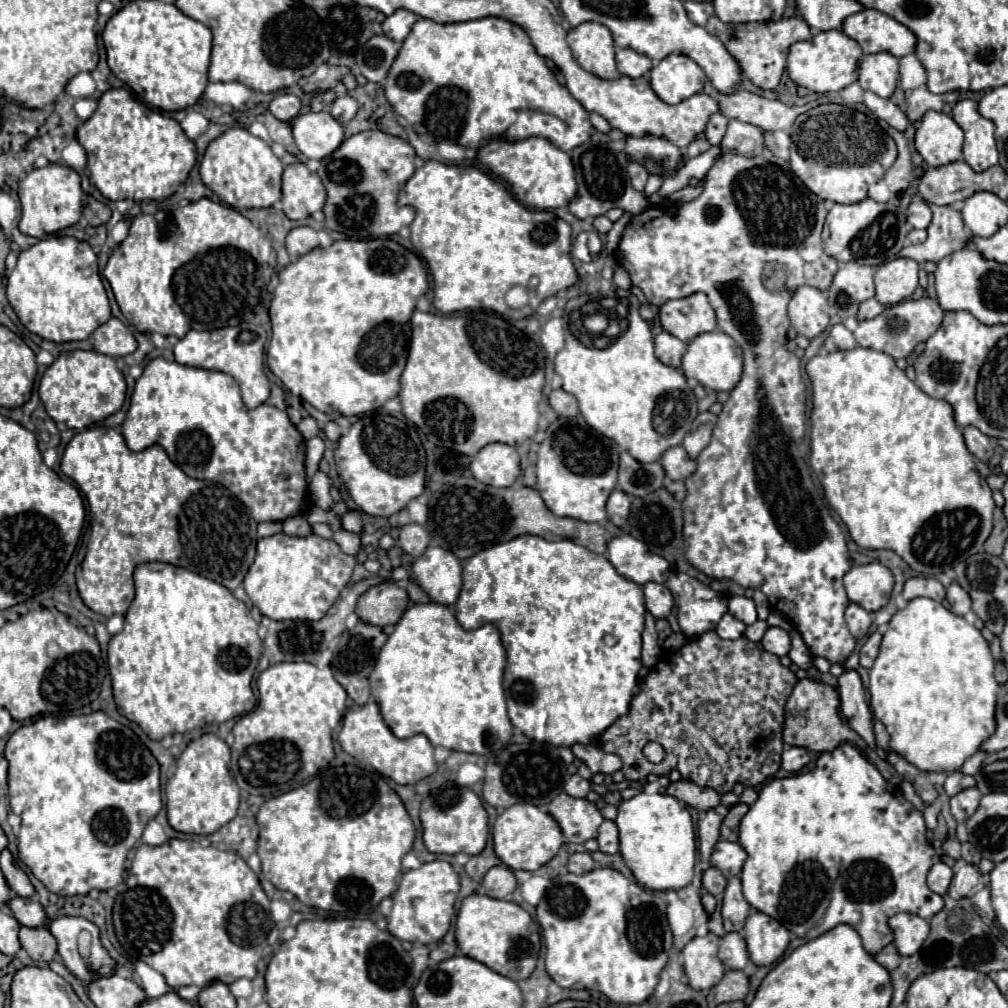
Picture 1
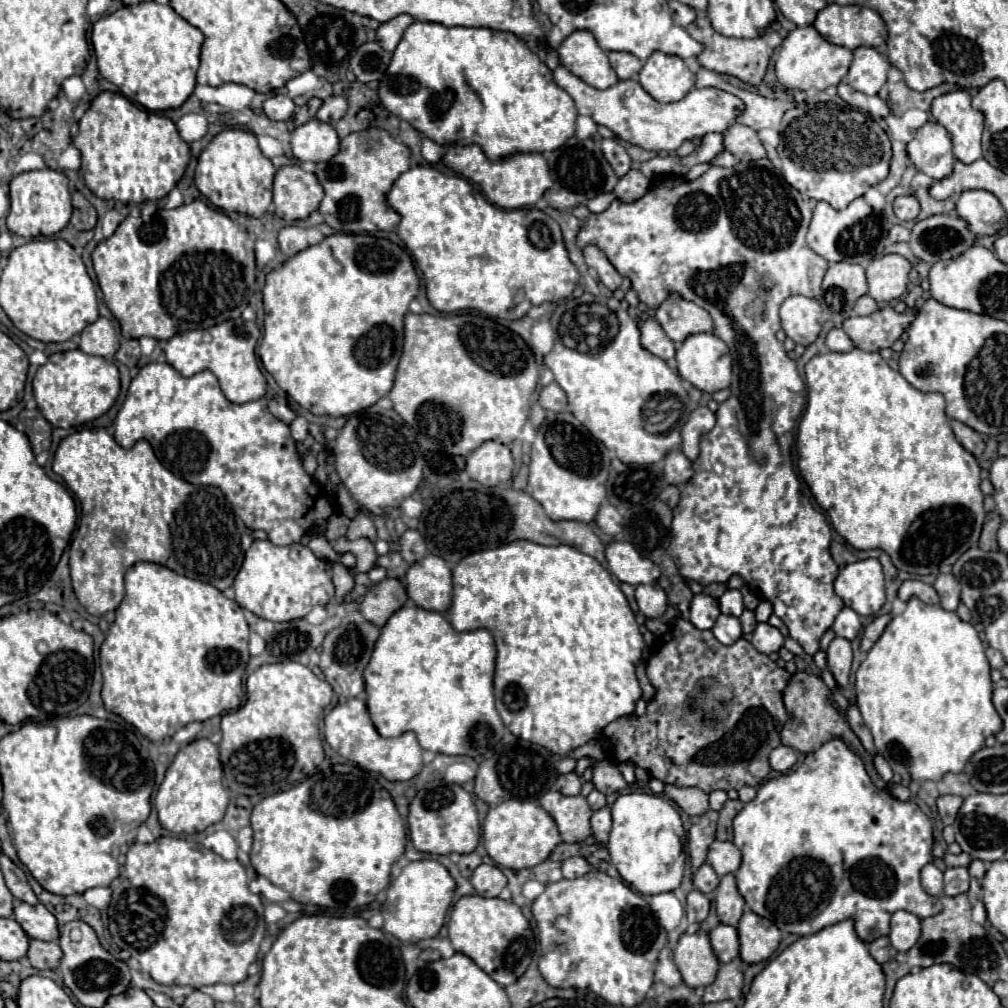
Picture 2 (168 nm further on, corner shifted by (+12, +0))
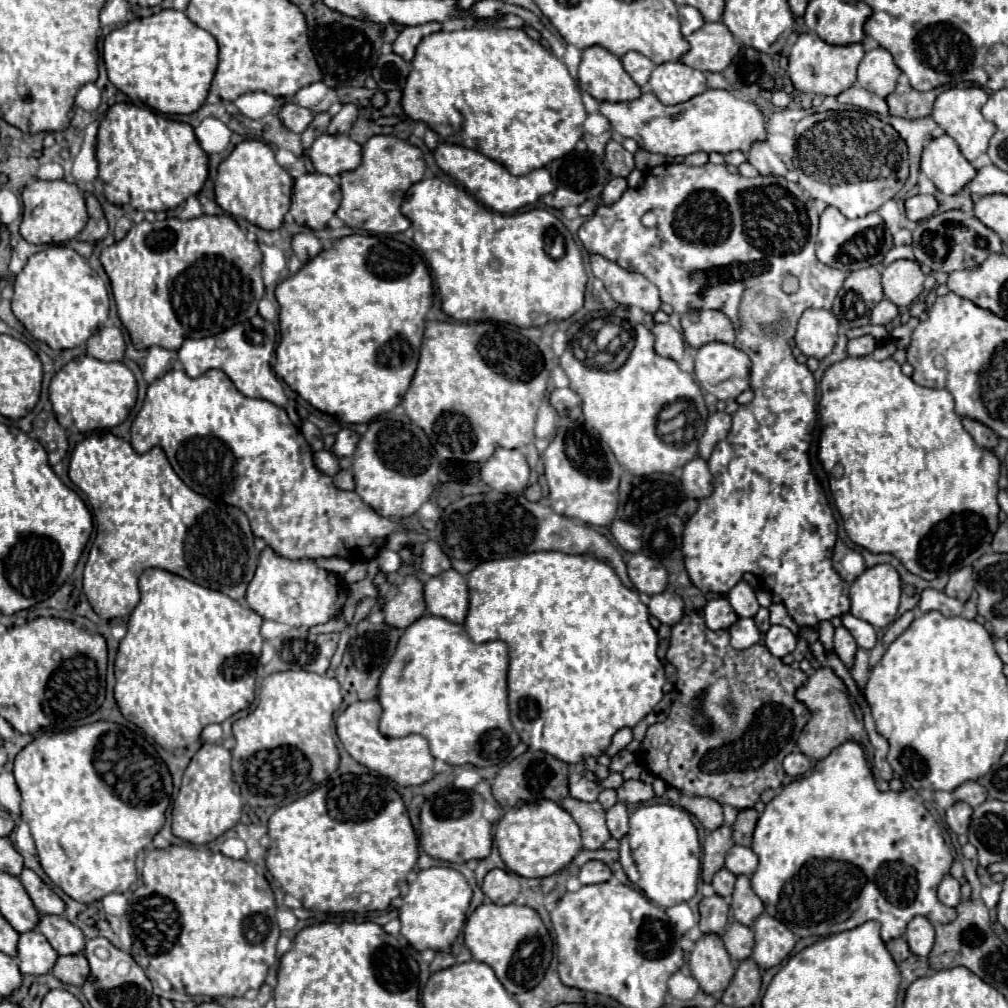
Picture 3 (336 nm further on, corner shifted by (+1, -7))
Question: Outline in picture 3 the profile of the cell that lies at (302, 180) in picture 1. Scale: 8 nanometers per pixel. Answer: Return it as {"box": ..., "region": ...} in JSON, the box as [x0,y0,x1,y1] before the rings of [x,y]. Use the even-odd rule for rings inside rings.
{"box":[290,174,340,230],"region":[[[302,174],[294,180],[290,214],[298,226],[312,230],[326,228],[340,206],[340,186],[326,174]]]}

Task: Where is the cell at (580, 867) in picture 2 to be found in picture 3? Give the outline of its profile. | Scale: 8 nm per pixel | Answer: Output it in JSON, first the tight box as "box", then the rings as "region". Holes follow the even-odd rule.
{"box":[578,862,612,884],"region":[[[586,862],[582,868],[580,868],[580,874],[578,874],[578,880],[582,884],[600,884],[600,882],[606,882],[612,878],[612,872],[610,868],[604,864],[604,862]]]}

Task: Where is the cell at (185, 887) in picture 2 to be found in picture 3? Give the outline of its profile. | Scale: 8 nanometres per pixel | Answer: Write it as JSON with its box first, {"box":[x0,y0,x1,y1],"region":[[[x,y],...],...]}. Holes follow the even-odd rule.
{"box":[128,846,280,998],"region":[[[170,846],[166,850],[150,848],[144,856],[142,890],[144,894],[134,894],[134,902],[128,906],[132,932],[144,944],[150,966],[176,988],[190,996],[230,998],[244,996],[250,988],[260,988],[264,984],[268,966],[278,960],[276,942],[280,930],[274,916],[274,894],[266,878],[246,860],[232,860],[220,852],[196,846]]]}

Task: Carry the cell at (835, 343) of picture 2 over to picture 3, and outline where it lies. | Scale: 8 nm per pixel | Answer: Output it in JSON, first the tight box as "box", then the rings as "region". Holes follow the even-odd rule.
{"box":[846,336,876,356],"region":[[[860,336],[860,338],[848,340],[846,352],[848,352],[848,356],[866,356],[866,354],[872,354],[874,348],[876,348],[874,338],[870,338],[870,336]]]}

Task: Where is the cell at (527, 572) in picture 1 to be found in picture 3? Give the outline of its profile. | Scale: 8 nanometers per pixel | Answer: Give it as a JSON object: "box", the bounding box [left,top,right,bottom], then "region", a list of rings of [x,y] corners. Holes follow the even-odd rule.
{"box":[464,552,664,764],"region":[[[532,552],[516,558],[498,558],[490,562],[482,562],[468,574],[468,588],[470,588],[470,610],[464,622],[466,632],[474,642],[488,642],[488,640],[502,640],[508,644],[510,650],[510,670],[508,670],[508,706],[510,706],[510,720],[514,730],[529,749],[546,750],[554,758],[566,764],[578,764],[590,756],[598,758],[608,748],[612,736],[628,726],[634,728],[646,714],[654,710],[654,706],[662,700],[664,692],[664,668],[656,656],[658,636],[656,630],[650,626],[648,608],[640,602],[638,594],[626,588],[616,572],[606,564],[592,556],[570,556],[564,552]]]}

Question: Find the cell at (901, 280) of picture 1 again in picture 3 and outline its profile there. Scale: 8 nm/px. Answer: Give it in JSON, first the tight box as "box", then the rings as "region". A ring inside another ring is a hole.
{"box":[882,260,924,306],"region":[[[896,260],[882,272],[884,296],[896,306],[910,306],[922,292],[924,274],[912,260]]]}

